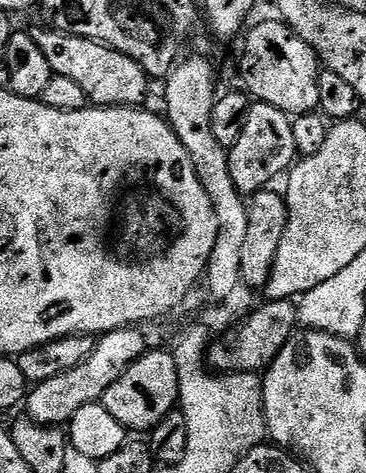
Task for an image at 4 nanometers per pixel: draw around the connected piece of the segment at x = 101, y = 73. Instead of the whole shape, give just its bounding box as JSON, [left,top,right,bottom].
[32,26,152,108]

